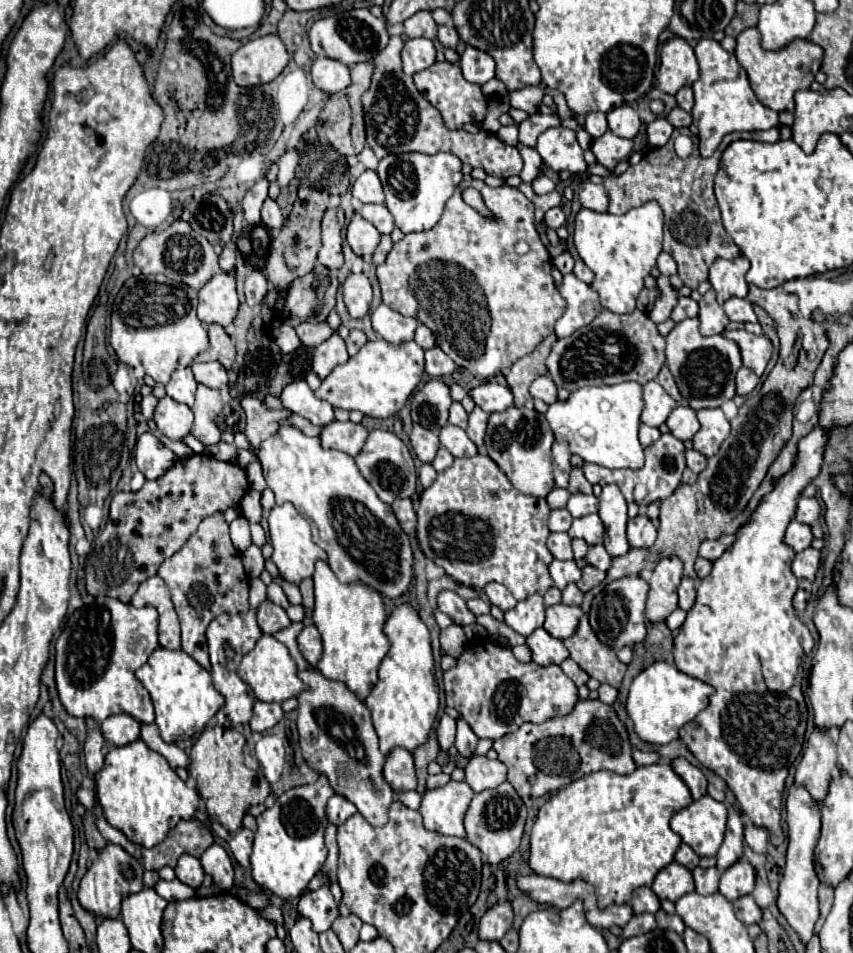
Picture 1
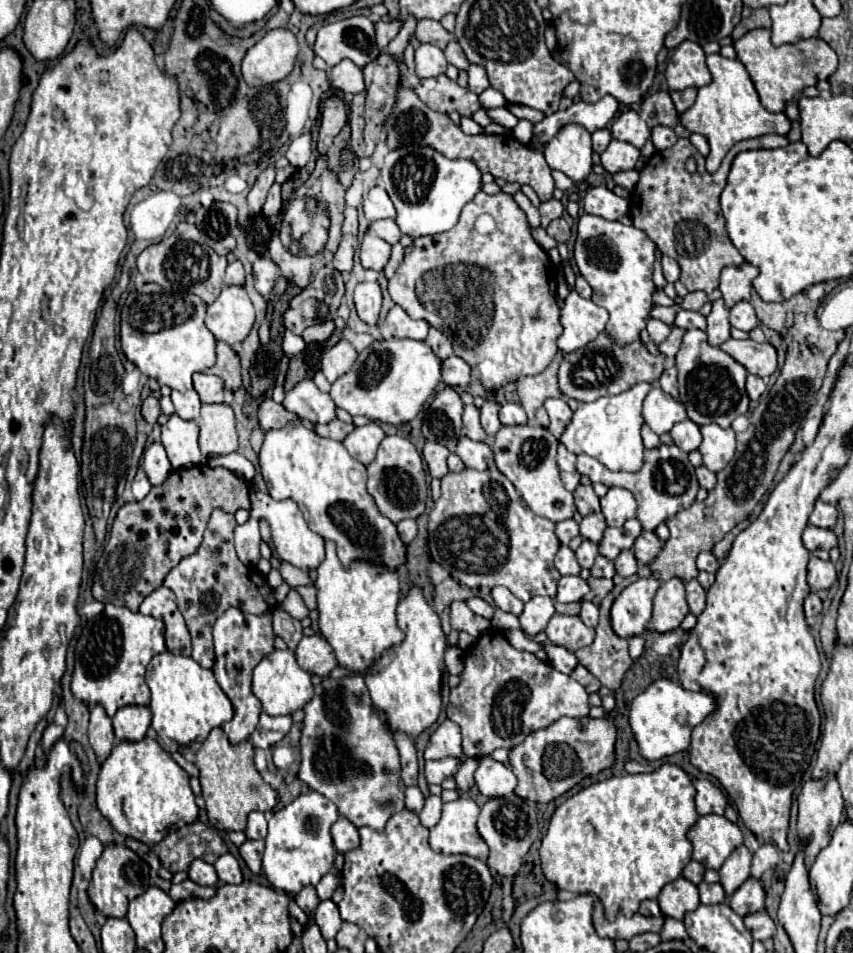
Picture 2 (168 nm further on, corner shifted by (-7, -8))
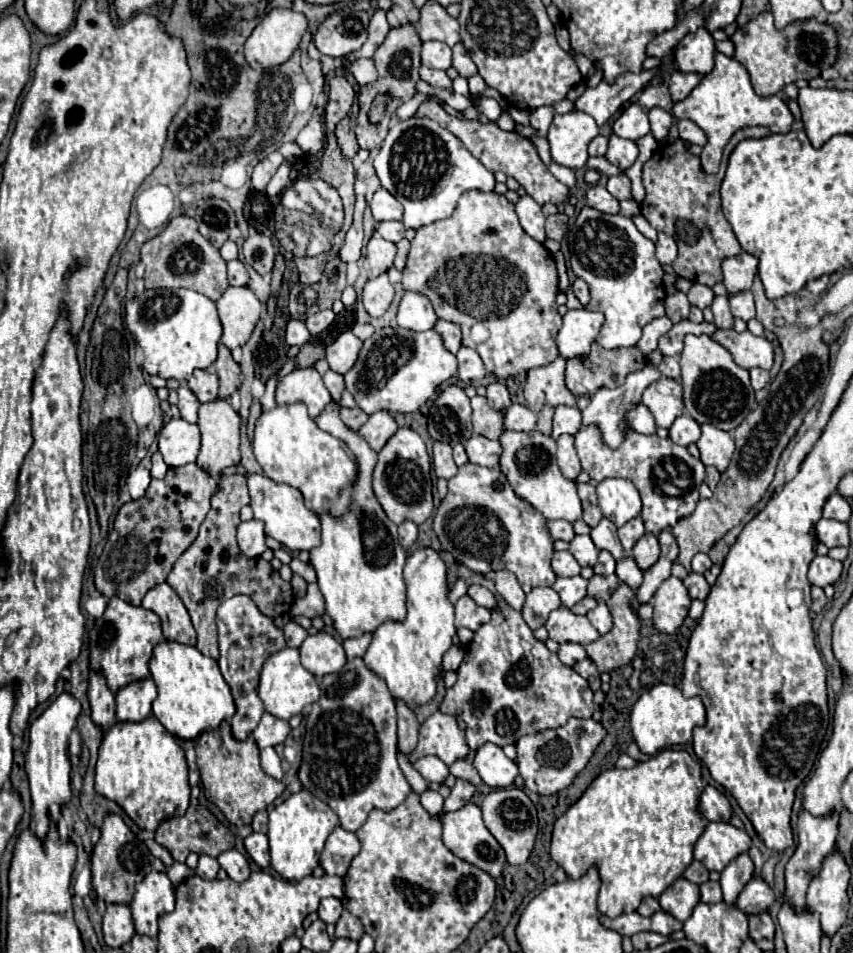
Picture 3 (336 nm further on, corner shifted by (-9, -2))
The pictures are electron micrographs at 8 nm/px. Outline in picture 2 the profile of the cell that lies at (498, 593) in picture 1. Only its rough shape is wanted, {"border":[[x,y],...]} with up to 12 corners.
{"border":[[505,586],[491,590],[497,608],[519,616],[523,602]]}

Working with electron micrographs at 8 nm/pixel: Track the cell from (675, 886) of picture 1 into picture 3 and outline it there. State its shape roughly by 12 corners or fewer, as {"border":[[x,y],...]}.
{"border":[[677,878],[661,896],[665,912],[685,922],[699,886]]}

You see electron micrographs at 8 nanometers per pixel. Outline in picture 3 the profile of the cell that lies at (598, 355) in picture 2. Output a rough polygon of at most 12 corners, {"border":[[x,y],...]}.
{"border":[[637,346],[567,360],[565,382],[575,396],[591,398],[615,388],[647,366]]}

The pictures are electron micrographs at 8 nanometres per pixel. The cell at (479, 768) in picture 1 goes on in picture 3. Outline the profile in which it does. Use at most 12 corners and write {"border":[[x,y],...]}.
{"border":[[495,744],[475,752],[473,766],[489,788],[509,788],[519,774]]}

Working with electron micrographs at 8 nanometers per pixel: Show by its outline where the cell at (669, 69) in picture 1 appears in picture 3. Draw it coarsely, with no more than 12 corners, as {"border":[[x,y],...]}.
{"border":[[705,28],[675,48],[681,72],[709,74],[715,42]]}

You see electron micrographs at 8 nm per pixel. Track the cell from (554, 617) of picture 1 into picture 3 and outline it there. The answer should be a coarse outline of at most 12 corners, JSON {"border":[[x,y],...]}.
{"border":[[565,606],[545,624],[549,638],[563,644],[589,644],[599,638],[587,616]]}

